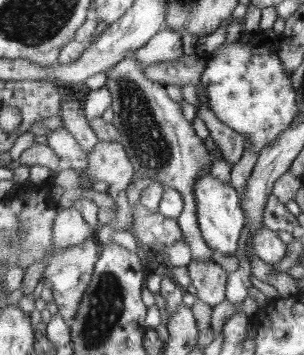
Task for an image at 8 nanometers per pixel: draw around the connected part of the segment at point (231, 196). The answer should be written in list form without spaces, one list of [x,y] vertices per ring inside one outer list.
[[[211,169],[204,170],[198,176],[198,182],[194,184],[194,197],[196,197],[198,225],[206,245],[220,253],[236,255],[245,218],[240,206],[239,193],[232,187],[232,183],[222,183],[212,177]]]

